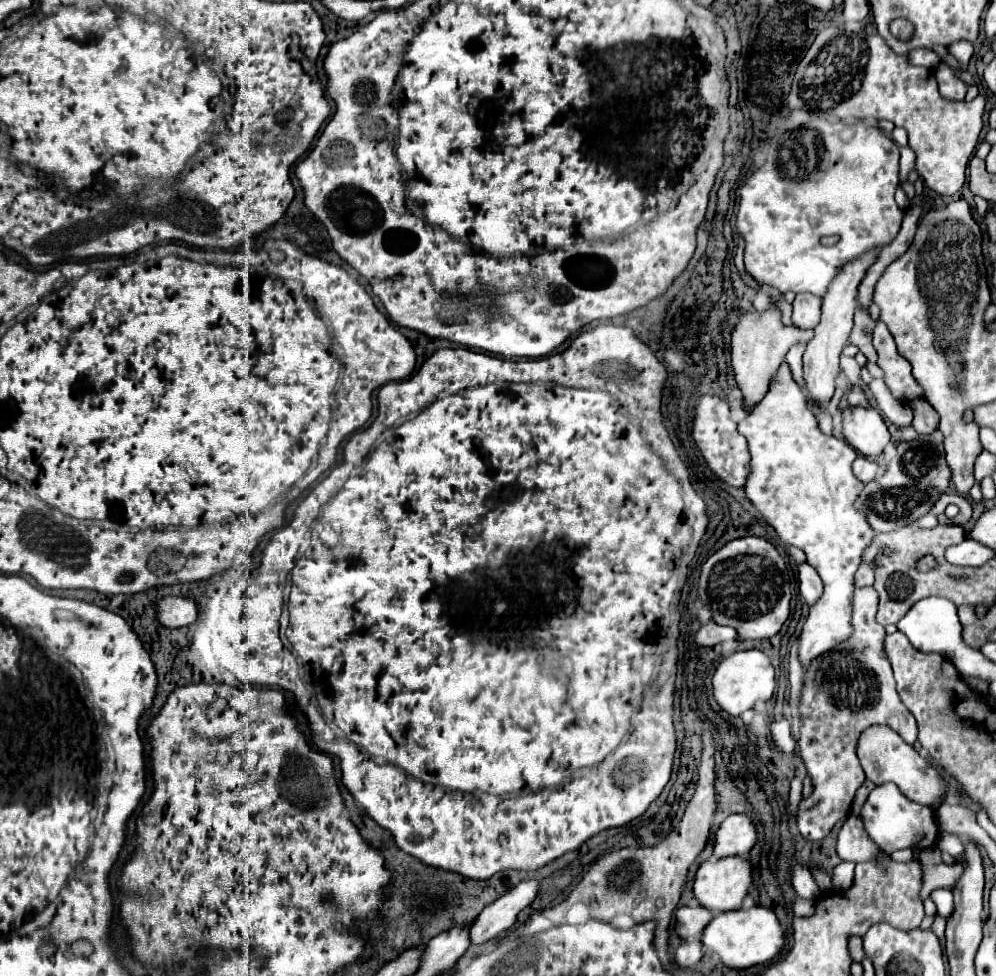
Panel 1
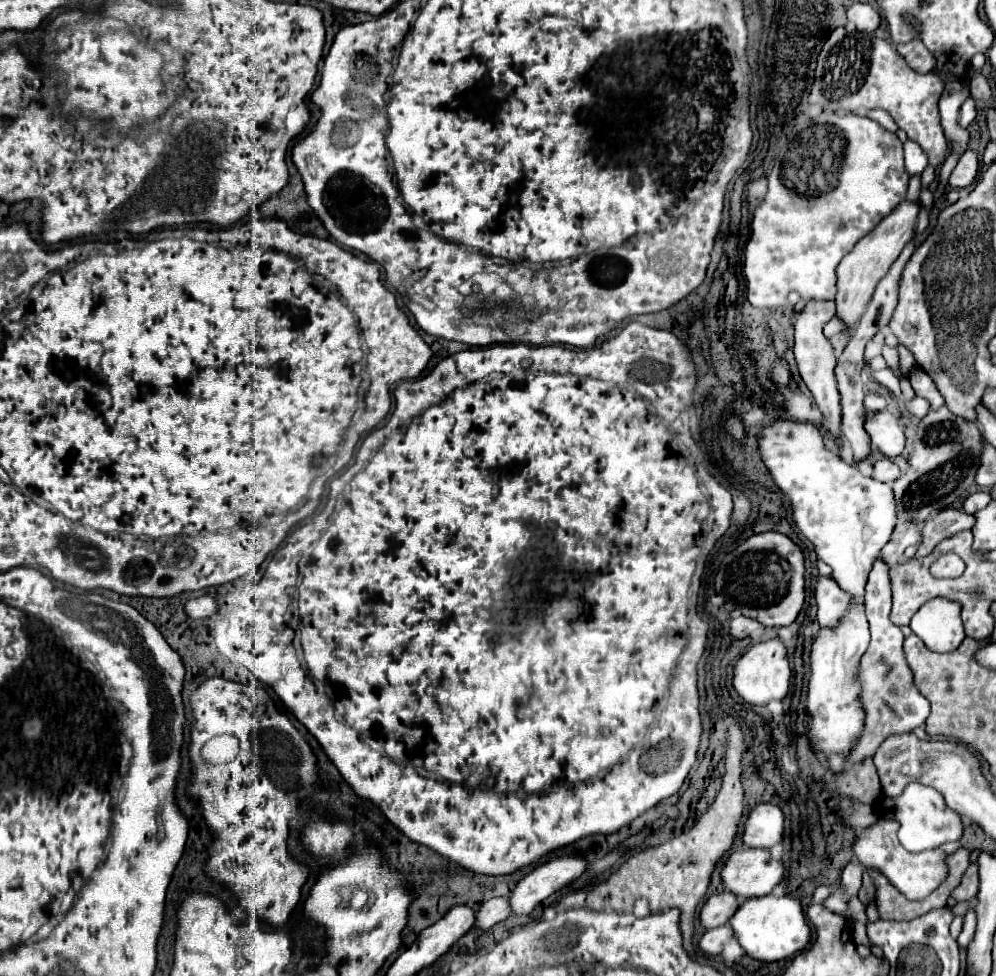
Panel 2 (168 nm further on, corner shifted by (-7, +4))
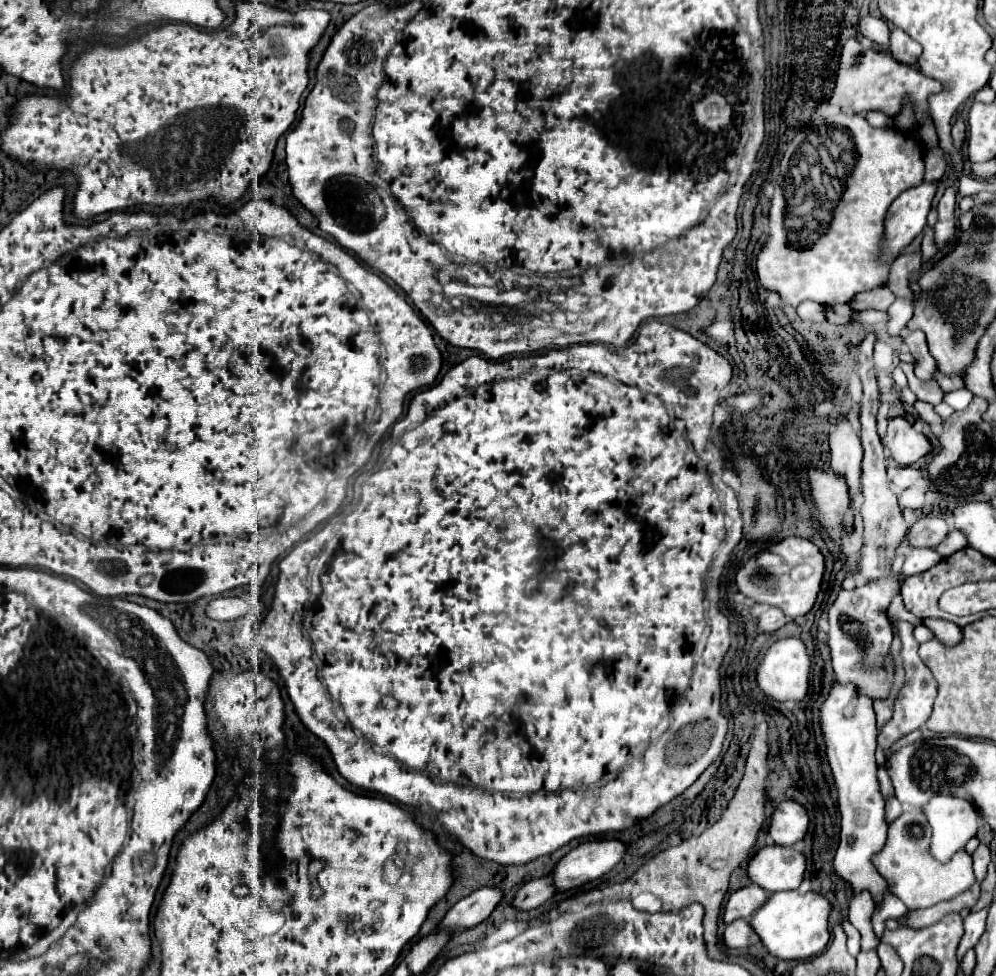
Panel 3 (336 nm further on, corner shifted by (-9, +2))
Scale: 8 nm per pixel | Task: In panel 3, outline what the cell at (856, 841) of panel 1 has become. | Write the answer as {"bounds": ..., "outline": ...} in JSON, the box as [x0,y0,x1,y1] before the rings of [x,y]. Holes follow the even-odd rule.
{"bounds":[873,809,973,909],"outline":[[[919,809],[901,813],[887,831],[887,841],[883,849],[873,857],[875,869],[887,881],[889,891],[897,895],[909,909],[923,909],[931,907],[939,901],[951,899],[973,885],[973,869],[971,869],[971,855],[965,851],[957,851],[951,861],[941,863],[929,855],[929,823],[925,823],[925,815]]]}

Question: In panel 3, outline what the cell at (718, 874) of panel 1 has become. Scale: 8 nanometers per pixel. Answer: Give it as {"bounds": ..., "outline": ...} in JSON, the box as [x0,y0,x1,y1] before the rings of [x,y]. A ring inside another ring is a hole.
{"bounds":[747,847,805,893],"outline":[[[763,847],[747,865],[747,877],[767,893],[797,889],[803,881],[805,857],[793,847]]]}

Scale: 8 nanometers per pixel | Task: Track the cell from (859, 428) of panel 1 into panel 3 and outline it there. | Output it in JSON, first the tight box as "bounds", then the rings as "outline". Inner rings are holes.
{"bounds":[885,417,931,465],"outline":[[[893,417],[889,421],[885,443],[889,443],[889,441],[895,445],[885,445],[885,447],[889,449],[891,457],[903,465],[917,463],[931,451],[931,443],[927,441],[927,437],[917,433],[911,427],[911,423],[903,417]]]}

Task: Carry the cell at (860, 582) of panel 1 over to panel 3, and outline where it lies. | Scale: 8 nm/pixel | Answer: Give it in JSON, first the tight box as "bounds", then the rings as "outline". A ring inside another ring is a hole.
{"bounds":[905,517,949,547],"outline":[[[923,517],[913,527],[909,527],[905,541],[909,547],[937,547],[949,533],[949,523],[939,517]]]}

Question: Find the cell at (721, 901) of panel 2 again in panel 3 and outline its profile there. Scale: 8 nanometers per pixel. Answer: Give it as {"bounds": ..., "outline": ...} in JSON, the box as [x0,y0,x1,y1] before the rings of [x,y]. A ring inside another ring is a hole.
{"bounds":[723,885,767,925],"outline":[[[749,885],[749,887],[733,891],[725,903],[723,921],[729,925],[731,921],[751,917],[753,911],[757,911],[757,907],[765,903],[765,899],[767,899],[767,891],[761,891],[761,887],[757,885]]]}

